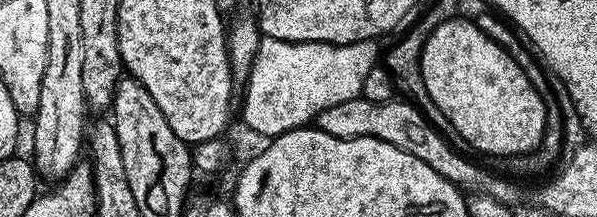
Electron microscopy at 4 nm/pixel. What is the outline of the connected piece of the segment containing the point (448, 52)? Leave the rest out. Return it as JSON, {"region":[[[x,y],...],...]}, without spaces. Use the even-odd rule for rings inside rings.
{"region":[[[451,18],[434,27],[420,52],[420,69],[430,99],[450,119],[461,142],[465,141],[478,152],[489,153],[495,159],[522,157],[539,149],[543,143],[548,109],[544,106],[542,95],[534,83],[526,79],[526,71],[522,71],[514,58],[498,47],[498,43],[494,43],[494,39],[490,39],[490,35],[486,35],[475,20]]]}

